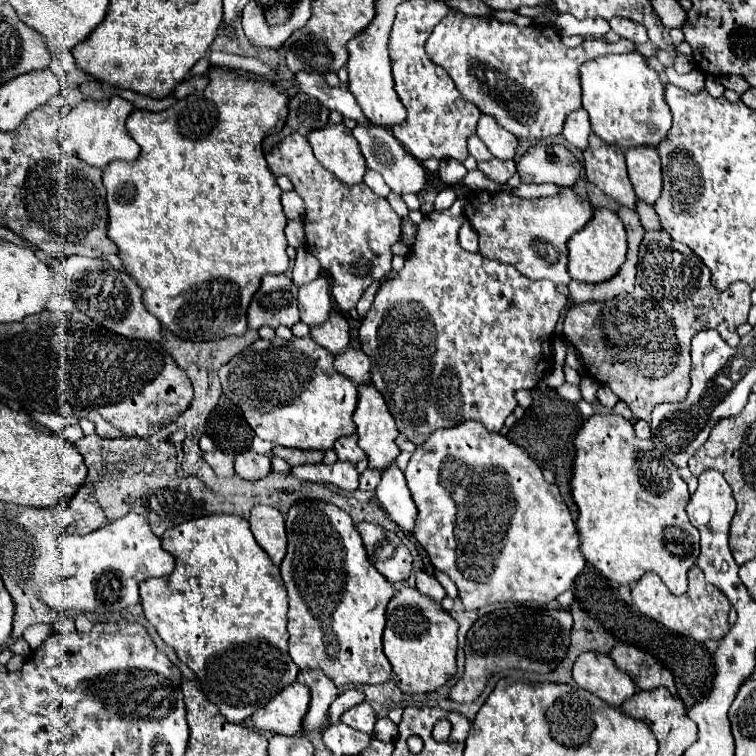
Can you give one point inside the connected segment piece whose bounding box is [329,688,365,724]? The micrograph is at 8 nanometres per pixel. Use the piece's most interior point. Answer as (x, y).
(349, 698)

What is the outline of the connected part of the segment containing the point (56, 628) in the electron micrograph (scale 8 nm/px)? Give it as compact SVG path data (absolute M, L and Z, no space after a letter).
M58 614L58 617L57 622L52 624L52 629L54 632L69 634L76 630L74 620L70 616L67 616L66 614Z

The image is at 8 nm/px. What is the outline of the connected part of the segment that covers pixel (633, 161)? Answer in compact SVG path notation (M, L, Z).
M637 146L625 152L629 180L639 200L655 204L661 196L661 160L653 146Z

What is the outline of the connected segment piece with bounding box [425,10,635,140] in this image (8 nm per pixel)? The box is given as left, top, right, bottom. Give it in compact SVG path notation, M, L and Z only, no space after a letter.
M451 10L443 18L443 22L435 26L433 34L427 40L425 50L435 64L445 68L445 72L451 76L451 80L455 82L455 86L463 94L463 98L473 102L483 114L495 116L497 122L505 130L515 134L517 138L539 140L539 138L559 134L567 114L581 108L579 68L585 62L599 58L599 56L631 52L631 50L635 50L635 44L625 38L621 38L615 44L599 42L599 38L593 38L593 40L587 38L579 48L567 48L561 42L559 32L553 26L533 24L529 28L517 28L513 24L499 22L497 18L475 18L475 16L471 18L459 10Z

